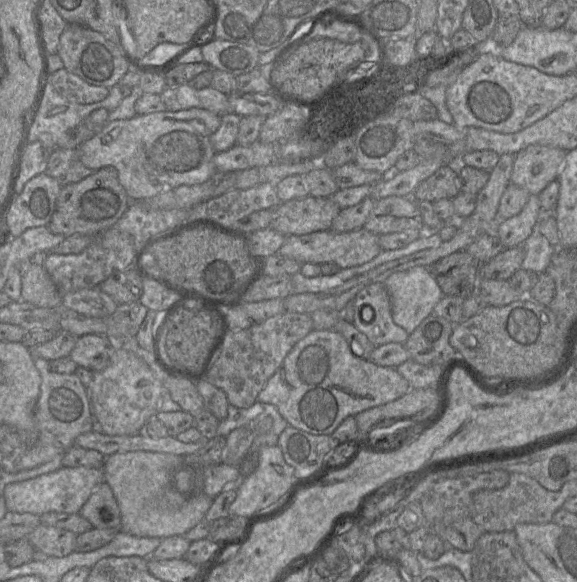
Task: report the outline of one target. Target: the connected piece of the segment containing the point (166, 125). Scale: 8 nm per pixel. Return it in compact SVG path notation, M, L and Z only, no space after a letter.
M200 108L136 115L131 119L107 123L94 137L78 147L79 157L84 166L93 171L114 167L131 201L143 201L182 185L204 183L218 175L213 163L216 151L210 143L210 136L219 128L220 123L221 116Z

